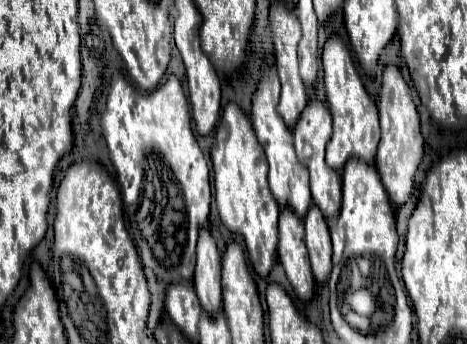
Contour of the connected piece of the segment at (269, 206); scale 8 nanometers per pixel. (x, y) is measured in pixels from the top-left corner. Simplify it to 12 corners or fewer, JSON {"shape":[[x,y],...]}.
{"shape":[[237,103],[211,147],[221,223],[259,277],[277,255],[279,205]]}

